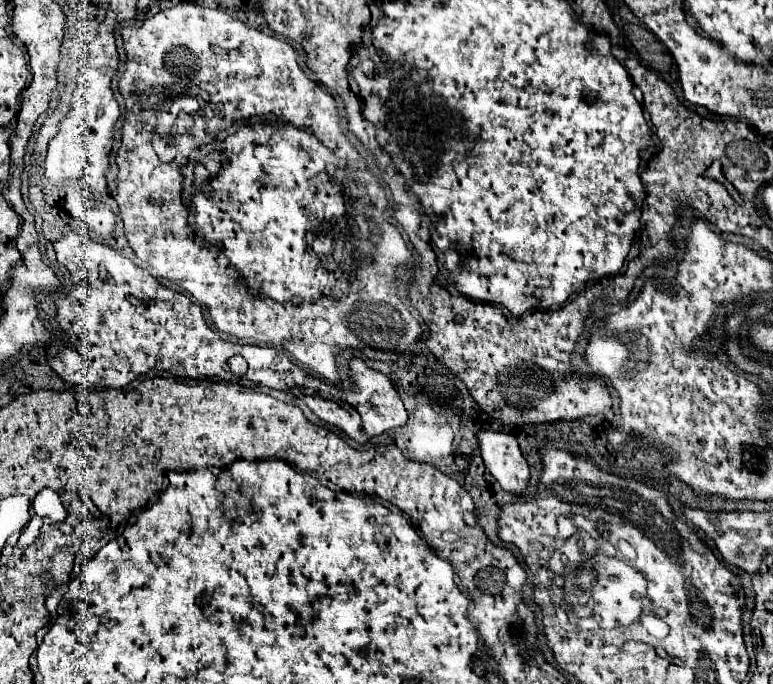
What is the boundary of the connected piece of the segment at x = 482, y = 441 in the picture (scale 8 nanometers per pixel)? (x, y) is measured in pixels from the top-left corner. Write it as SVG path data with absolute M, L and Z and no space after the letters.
M479 431L479 449L485 467L505 491L521 495L529 481L529 465L519 451L517 439L507 433Z

